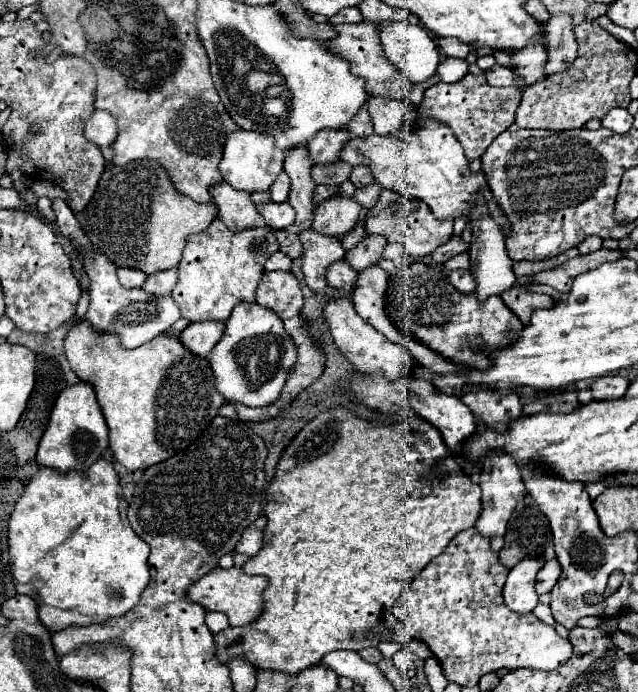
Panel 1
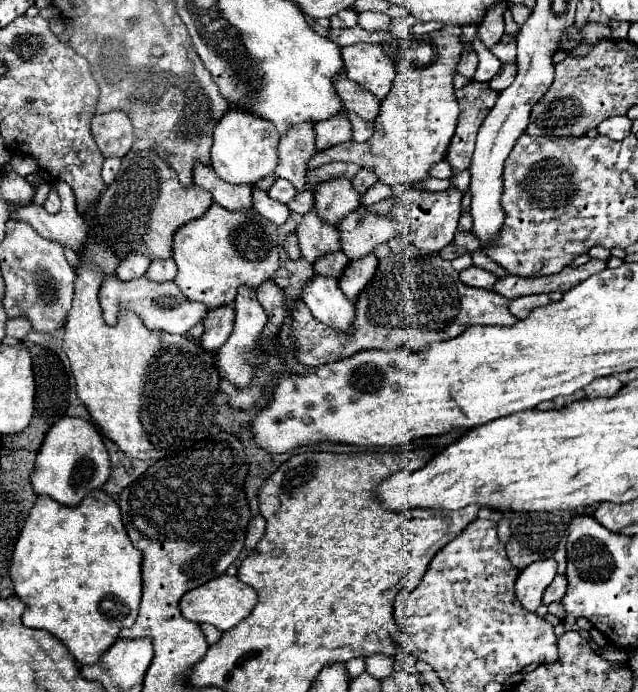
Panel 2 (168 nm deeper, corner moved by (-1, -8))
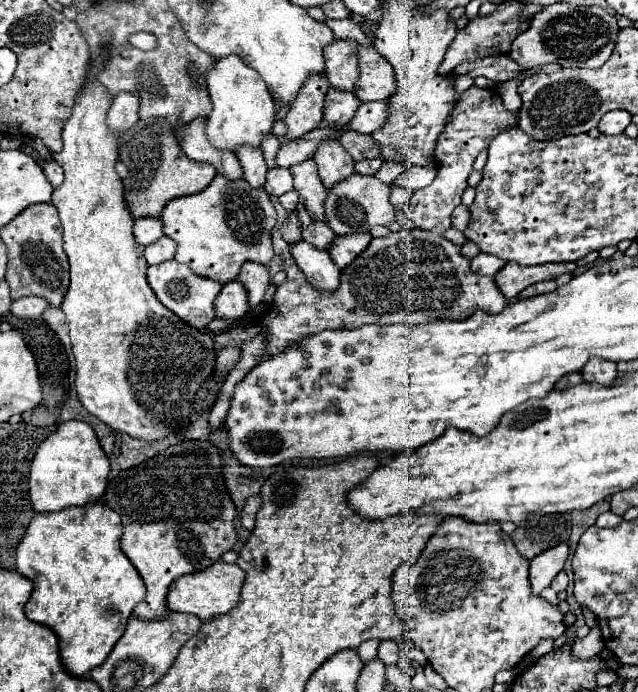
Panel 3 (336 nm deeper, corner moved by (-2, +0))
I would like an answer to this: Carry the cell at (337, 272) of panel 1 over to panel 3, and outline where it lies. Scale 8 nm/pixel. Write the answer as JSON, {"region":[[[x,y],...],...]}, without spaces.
{"region":[[[311,224],[311,228],[303,228],[303,240],[319,250],[329,250],[335,238],[335,232],[331,232],[327,224]]]}

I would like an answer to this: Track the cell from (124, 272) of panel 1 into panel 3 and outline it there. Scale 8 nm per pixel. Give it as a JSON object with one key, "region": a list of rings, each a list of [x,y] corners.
{"region":[[[137,220],[133,226],[133,234],[135,234],[135,242],[139,246],[149,246],[155,240],[159,240],[163,236],[163,224],[161,220]]]}

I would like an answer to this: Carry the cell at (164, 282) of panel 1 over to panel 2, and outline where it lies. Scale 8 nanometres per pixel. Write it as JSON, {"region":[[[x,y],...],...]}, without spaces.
{"region":[[[154,260],[146,270],[146,278],[154,282],[166,282],[176,278],[176,264],[174,260]]]}

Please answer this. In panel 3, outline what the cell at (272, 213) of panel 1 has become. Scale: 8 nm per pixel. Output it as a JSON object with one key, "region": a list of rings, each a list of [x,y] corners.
{"region":[[[243,148],[239,152],[239,162],[243,168],[243,178],[249,182],[251,188],[265,188],[265,174],[267,166],[263,164],[263,152],[255,152],[255,148]]]}

